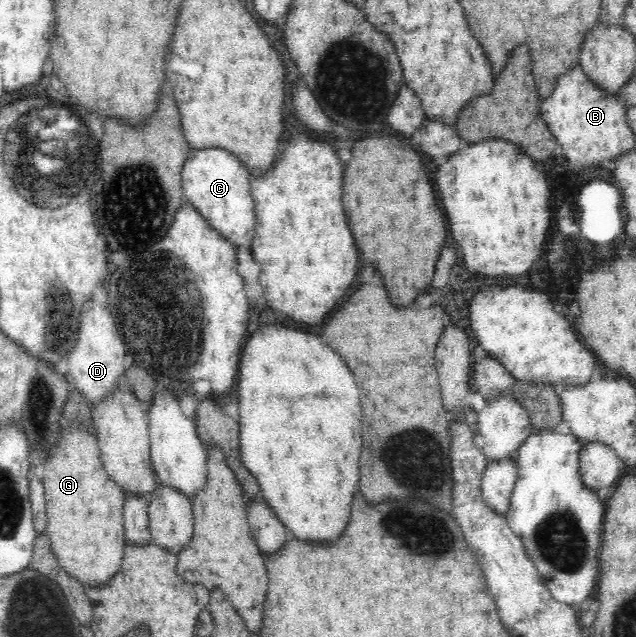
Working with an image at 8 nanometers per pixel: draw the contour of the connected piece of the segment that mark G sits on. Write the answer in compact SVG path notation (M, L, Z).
M79 424L77 430L63 430L58 434L58 441L51 448L50 455L43 462L43 486L45 506L47 506L47 526L45 534L49 537L51 550L59 566L83 585L83 588L103 587L120 568L124 555L124 502L122 488L108 477L100 457L100 448L95 436Z

